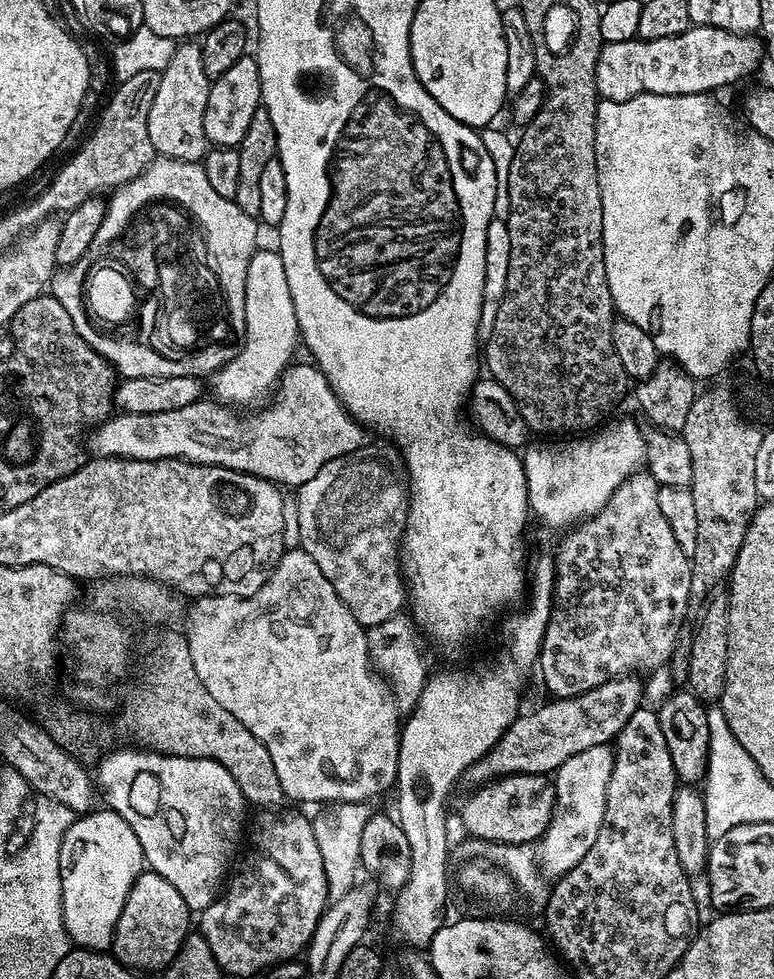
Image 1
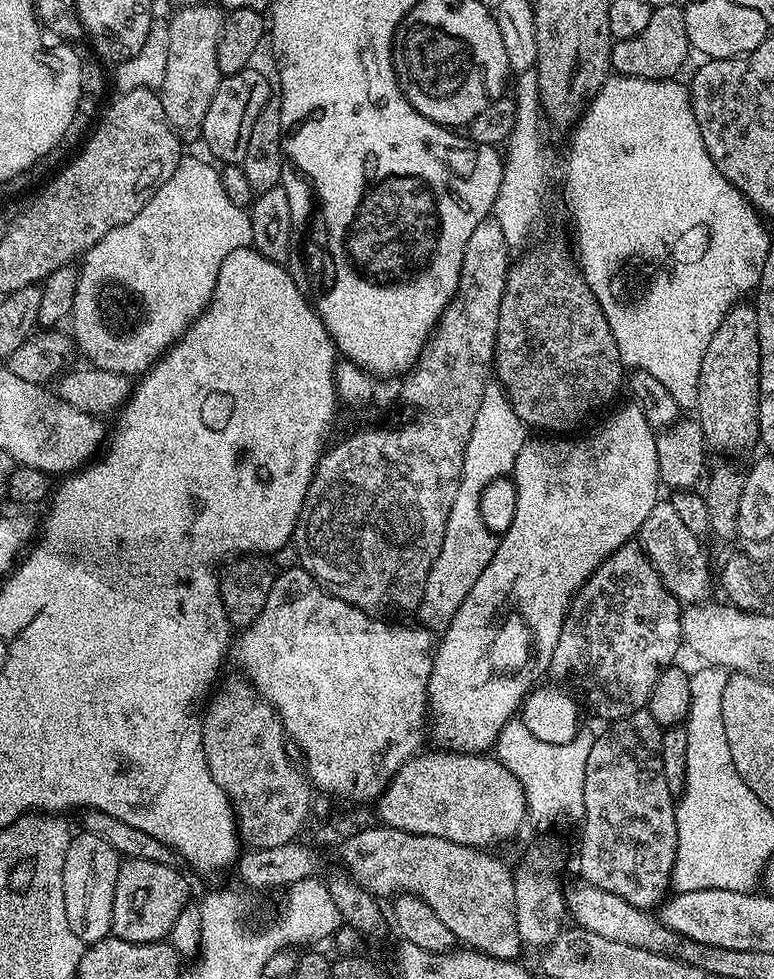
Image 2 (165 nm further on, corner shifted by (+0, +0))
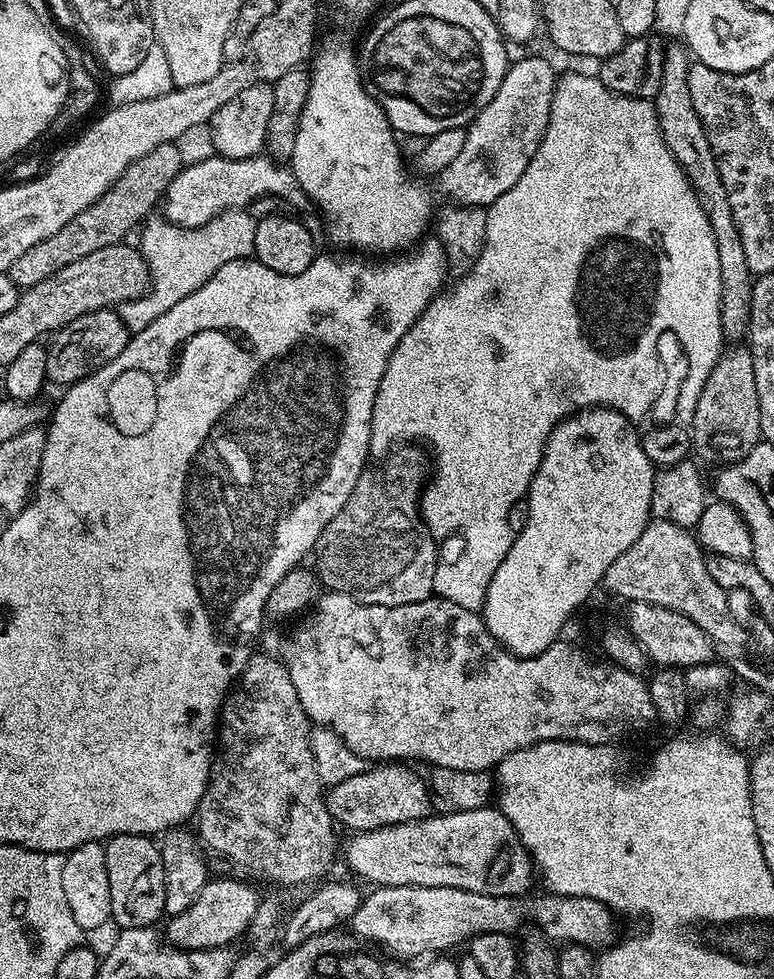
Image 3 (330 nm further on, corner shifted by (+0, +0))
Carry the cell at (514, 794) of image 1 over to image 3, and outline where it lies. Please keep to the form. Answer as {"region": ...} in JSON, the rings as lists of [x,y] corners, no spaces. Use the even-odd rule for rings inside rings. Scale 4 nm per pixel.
{"region":[[[382,762],[365,767],[354,778],[346,778],[346,782],[331,785],[326,792],[328,813],[337,825],[345,824],[353,833],[424,819],[433,811],[434,796],[425,777],[423,780],[412,768],[415,767],[404,762]]]}

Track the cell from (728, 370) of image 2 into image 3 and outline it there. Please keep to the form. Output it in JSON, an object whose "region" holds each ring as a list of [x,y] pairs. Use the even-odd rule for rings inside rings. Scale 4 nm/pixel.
{"region":[[[677,42],[672,45],[669,43],[665,47],[664,61],[662,62],[662,86],[658,86],[658,94],[654,103],[658,114],[658,124],[662,130],[662,138],[670,150],[670,154],[678,162],[678,166],[682,166],[682,170],[692,184],[694,194],[714,230],[714,242],[718,242],[722,330],[729,341],[740,342],[745,339],[748,326],[752,323],[754,277],[750,266],[746,266],[746,250],[742,250],[742,238],[738,238],[738,226],[734,226],[726,186],[722,186],[722,174],[718,174],[718,162],[710,150],[710,142],[706,138],[702,118],[698,118],[698,110],[694,110],[694,101],[690,99],[689,63],[690,53],[683,43]]]}

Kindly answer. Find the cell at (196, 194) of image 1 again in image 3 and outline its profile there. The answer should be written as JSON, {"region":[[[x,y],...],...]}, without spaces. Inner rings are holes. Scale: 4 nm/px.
{"region":[[[239,208],[222,212],[197,228],[182,228],[164,218],[149,219],[139,233],[138,247],[148,267],[150,287],[144,295],[137,296],[135,300],[126,300],[118,308],[129,333],[141,332],[150,326],[150,322],[154,322],[154,318],[166,314],[170,306],[186,298],[186,294],[194,294],[194,290],[210,282],[210,278],[214,278],[214,274],[218,274],[226,262],[251,257],[254,253],[255,229],[256,221],[251,214]]]}

